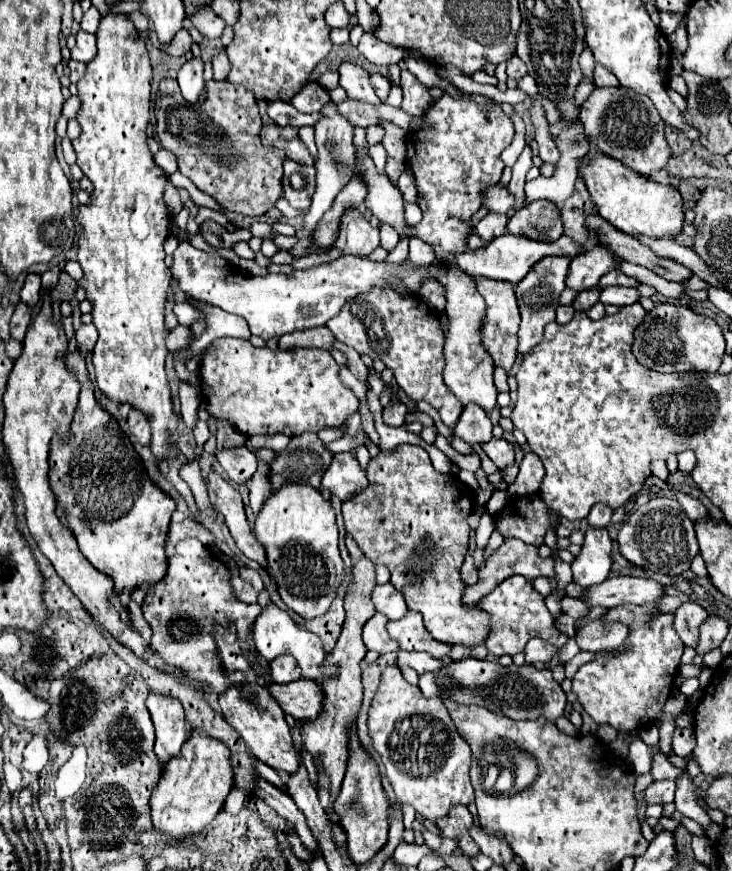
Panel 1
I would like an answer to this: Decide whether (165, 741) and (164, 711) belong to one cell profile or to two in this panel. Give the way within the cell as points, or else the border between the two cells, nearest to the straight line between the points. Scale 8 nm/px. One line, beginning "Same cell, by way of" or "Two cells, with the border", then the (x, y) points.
Same cell, by way of (165, 726)

